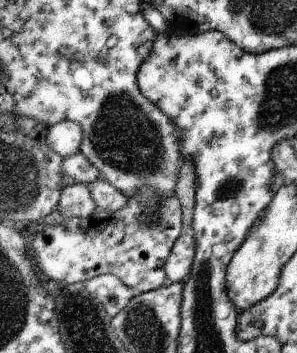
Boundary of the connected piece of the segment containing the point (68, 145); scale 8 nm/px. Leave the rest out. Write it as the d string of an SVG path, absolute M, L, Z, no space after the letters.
M63 121L49 128L46 143L60 157L79 153L83 141L83 128L73 121Z

